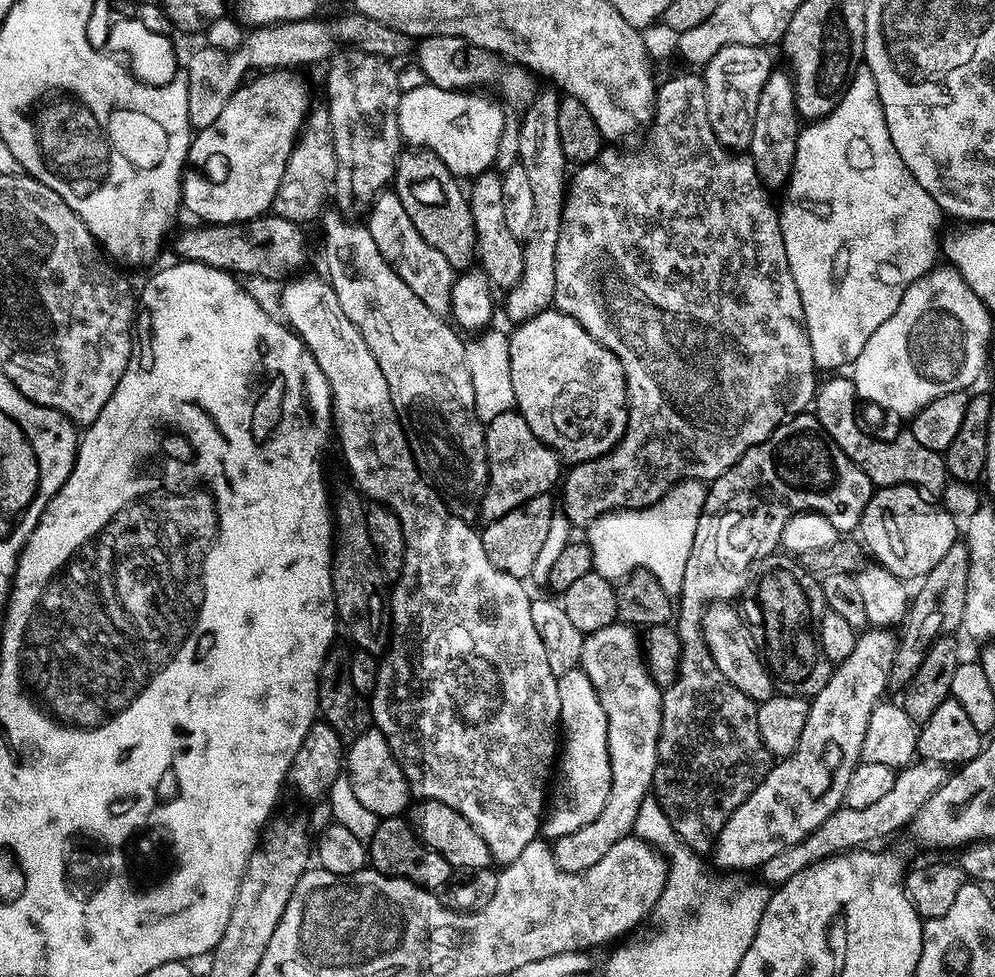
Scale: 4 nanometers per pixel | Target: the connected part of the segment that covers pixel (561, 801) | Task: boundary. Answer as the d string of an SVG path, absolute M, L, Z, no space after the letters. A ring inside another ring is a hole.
M576 667L559 676L558 698L562 747L558 752L558 767L542 820L542 836L549 842L555 842L566 834L574 834L574 830L582 830L582 826L594 822L594 818L602 814L606 798L610 798L612 781L606 710L602 710L602 702L581 668Z

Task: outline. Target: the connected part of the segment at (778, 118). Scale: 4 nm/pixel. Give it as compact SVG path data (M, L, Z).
M773 70L766 78L762 94L759 95L758 112L755 115L753 137L747 146L747 155L752 155L752 164L756 167L756 176L768 188L783 189L787 185L794 162L794 154L798 150L798 134L802 127L802 119L795 104L795 82L791 71Z

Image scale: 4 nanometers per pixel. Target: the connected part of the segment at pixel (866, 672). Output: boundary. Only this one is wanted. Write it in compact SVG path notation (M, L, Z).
M875 626L861 631L856 637L856 645L850 656L833 667L832 676L826 686L822 686L822 690L818 690L818 694L811 697L806 726L802 730L802 738L798 738L798 746L788 756L769 767L759 786L744 799L738 810L734 810L734 814L716 837L714 857L716 856L718 867L728 868L724 870L732 874L743 873L743 868L763 869L770 862L770 858L802 842L802 838L818 830L818 826L822 826L822 822L826 822L826 818L830 818L830 814L834 814L834 810L838 810L845 803L844 795L850 776L861 762L860 751L871 712L881 702L884 687L888 684L888 675L896 668L898 636L894 632L887 627Z

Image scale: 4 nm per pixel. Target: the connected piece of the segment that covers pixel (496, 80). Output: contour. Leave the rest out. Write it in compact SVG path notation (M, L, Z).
M425 36L415 45L415 63L425 75L426 81L433 84L435 88L442 90L484 90L487 84L496 84L496 88L501 92L505 105L524 110L528 103L536 96L538 85L537 77L520 64L502 62L501 57L495 52L487 52L482 46L474 46L466 38L457 36Z

